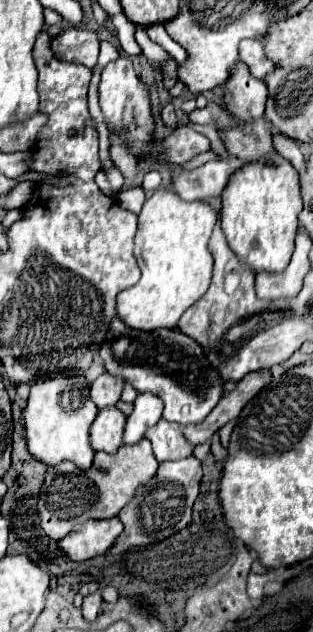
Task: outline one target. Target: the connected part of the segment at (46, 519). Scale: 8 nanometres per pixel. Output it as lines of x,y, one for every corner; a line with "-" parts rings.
142,438
134,446
124,444
116,454
96,452
94,462
88,470
82,470
72,462
60,462
56,466
48,466
36,506
38,524
48,538
62,540
72,530
74,524
86,522
90,518
92,520
114,518
118,516
122,506
128,504
128,500
132,500
136,488
152,480
156,468
158,462
146,438

